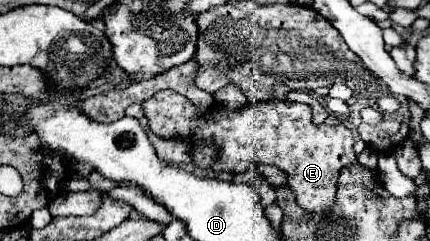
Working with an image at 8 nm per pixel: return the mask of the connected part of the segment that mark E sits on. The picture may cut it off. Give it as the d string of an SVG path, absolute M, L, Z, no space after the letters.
M173 89L157 91L151 99L143 103L151 131L161 139L185 137L191 143L213 143L219 149L219 157L213 163L213 171L241 173L247 171L251 163L273 165L287 173L287 185L299 199L299 205L313 211L331 211L335 199L335 185L339 171L347 165L355 165L357 157L353 153L353 133L343 125L313 125L311 107L291 101L267 101L247 105L237 111L225 111L213 105L207 113L197 113L193 103Z

